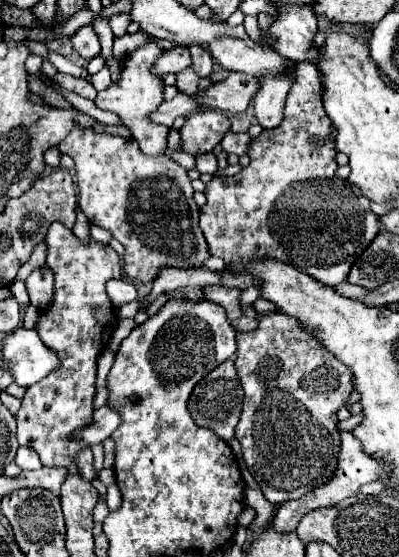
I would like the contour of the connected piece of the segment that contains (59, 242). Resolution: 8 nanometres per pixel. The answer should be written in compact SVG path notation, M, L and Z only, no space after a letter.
M61 222L49 226L45 244L47 244L47 266L55 274L55 300L47 310L43 310L37 324L37 332L45 342L45 346L49 346L51 350L55 350L55 354L59 354L63 366L55 370L55 374L43 378L43 382L39 382L37 386L29 386L25 398L21 400L21 410L17 414L17 442L25 448L35 450L45 466L71 466L71 458L75 458L79 448L83 448L79 446L79 442L71 442L71 434L83 428L87 422L91 422L93 398L97 394L95 388L97 356L107 346L111 332L115 328L115 312L105 294L105 282L111 278L121 278L121 258L109 244L103 246L93 238L89 238L87 242L75 238L73 230L69 230Z

